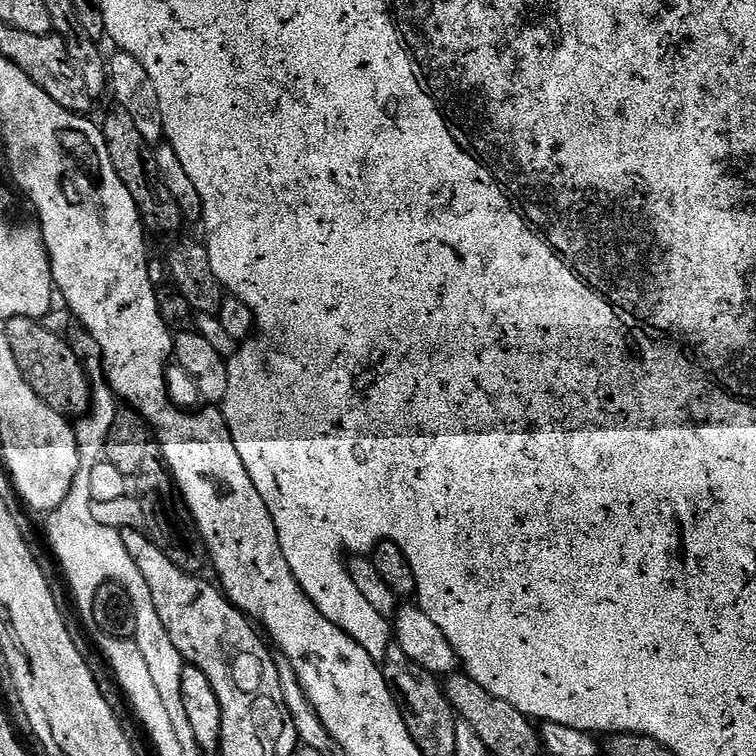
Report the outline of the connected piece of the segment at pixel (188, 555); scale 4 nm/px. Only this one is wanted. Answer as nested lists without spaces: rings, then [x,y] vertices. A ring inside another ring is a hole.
[[[149,454],[143,462],[141,469],[134,477],[134,495],[142,502],[142,510],[146,514],[146,525],[150,531],[150,539],[157,544],[187,576],[198,576],[201,580],[209,582],[216,580],[216,569],[212,566],[212,559],[208,557],[208,547],[201,538],[200,531],[192,521],[192,514],[180,495],[176,481],[172,479],[172,472],[159,455]]]

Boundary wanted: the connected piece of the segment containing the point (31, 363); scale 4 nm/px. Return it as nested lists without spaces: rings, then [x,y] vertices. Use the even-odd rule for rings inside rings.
[[[14,318],[6,323],[6,338],[10,338],[10,350],[14,350],[18,370],[22,370],[34,394],[38,394],[50,410],[65,418],[87,415],[92,406],[92,383],[81,356],[63,335],[46,330],[41,321]]]

